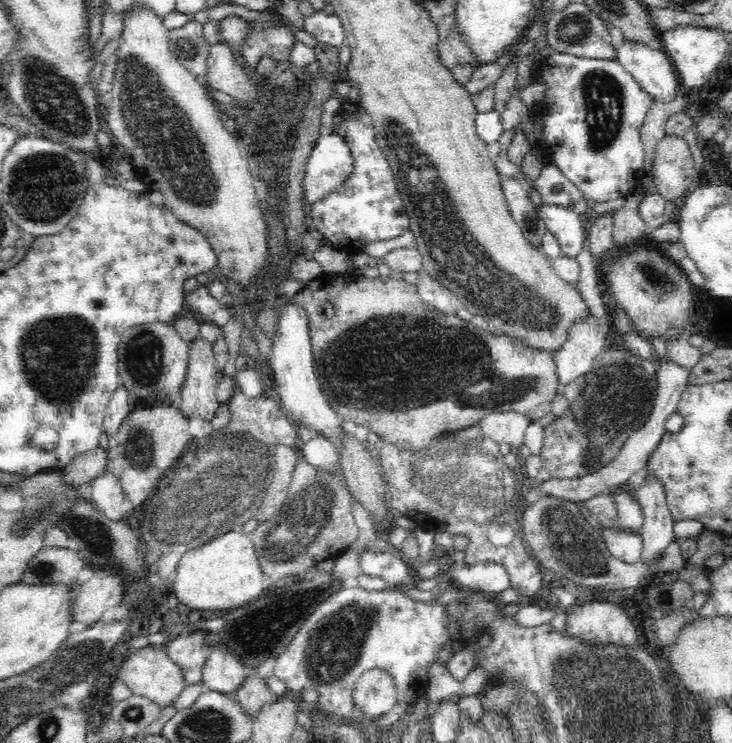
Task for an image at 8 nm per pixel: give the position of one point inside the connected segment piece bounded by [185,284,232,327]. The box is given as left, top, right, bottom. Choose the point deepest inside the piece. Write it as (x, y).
(212, 310)

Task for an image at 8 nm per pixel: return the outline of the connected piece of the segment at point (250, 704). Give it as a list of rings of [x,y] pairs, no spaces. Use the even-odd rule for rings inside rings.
[[[257,671],[244,680],[242,686],[234,692],[234,697],[242,705],[244,713],[249,714],[252,720],[258,716],[263,706],[276,702],[278,698]]]

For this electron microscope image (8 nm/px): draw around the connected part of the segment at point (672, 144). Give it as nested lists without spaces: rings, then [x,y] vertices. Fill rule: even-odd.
[[[663,136],[655,146],[650,174],[666,200],[681,201],[697,177],[696,163],[684,138]]]

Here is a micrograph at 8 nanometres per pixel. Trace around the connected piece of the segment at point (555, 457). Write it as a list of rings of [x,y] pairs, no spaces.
[[[626,349],[622,350],[606,350],[602,351],[593,362],[591,369],[586,371],[586,374],[579,376],[576,380],[572,380],[570,384],[566,384],[562,389],[563,395],[568,399],[569,405],[563,414],[552,421],[548,426],[544,427],[544,447],[542,447],[539,455],[541,466],[548,469],[551,473],[551,478],[572,479],[580,475],[588,475],[600,470],[608,463],[614,461],[620,453],[621,447],[628,441],[628,437],[632,436],[636,430],[640,430],[646,422],[650,414],[657,392],[657,362],[649,361],[633,354],[630,354]]]

